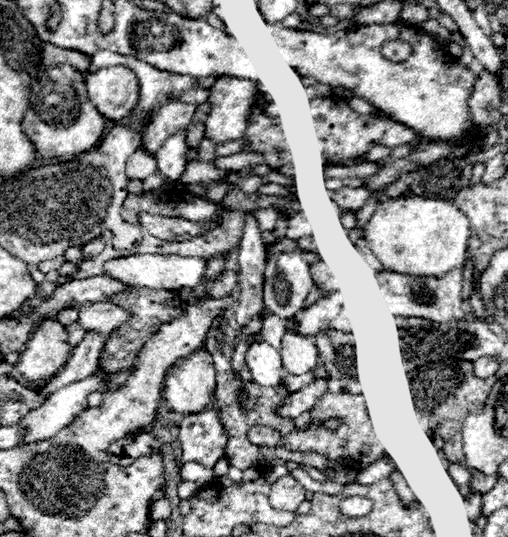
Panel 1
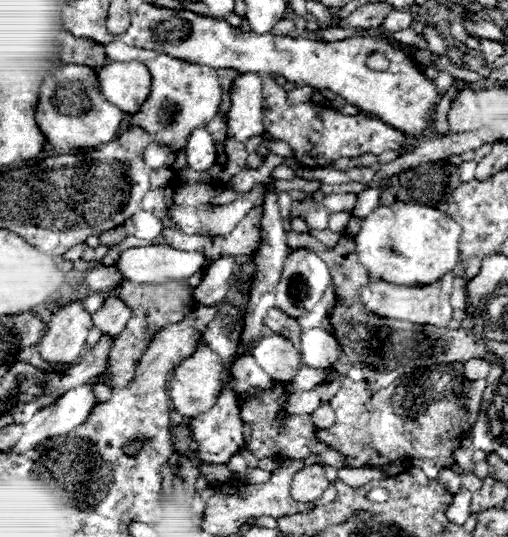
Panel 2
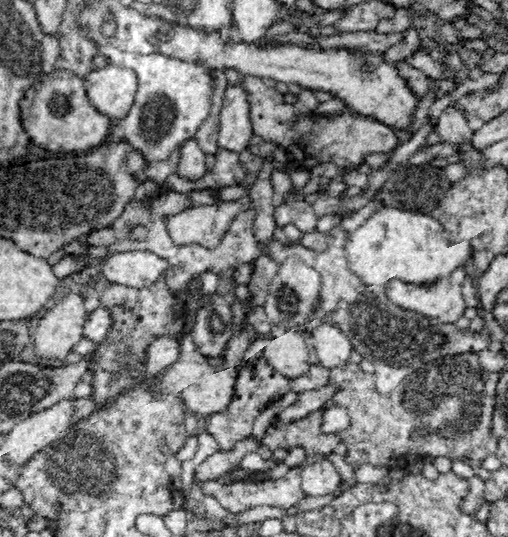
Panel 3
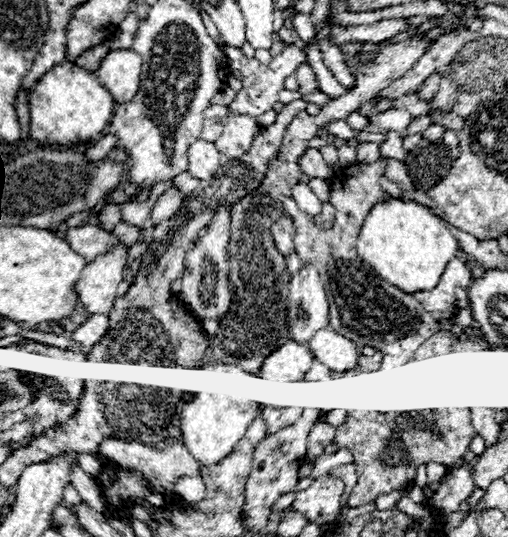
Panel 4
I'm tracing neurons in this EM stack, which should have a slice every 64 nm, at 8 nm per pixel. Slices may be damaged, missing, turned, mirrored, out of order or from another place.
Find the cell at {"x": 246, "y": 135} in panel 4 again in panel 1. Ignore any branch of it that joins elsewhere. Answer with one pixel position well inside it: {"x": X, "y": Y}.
{"x": 231, "y": 98}

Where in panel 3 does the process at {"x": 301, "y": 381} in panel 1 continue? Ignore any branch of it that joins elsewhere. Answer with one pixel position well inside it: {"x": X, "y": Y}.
{"x": 318, "y": 377}

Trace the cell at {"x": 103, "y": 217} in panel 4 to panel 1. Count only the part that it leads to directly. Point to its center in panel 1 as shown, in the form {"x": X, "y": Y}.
{"x": 93, "y": 248}

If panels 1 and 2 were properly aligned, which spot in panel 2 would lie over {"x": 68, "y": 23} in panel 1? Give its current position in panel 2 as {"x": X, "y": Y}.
{"x": 78, "y": 19}

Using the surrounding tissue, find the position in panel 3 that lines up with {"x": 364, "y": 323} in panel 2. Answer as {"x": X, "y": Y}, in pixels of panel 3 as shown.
{"x": 374, "y": 318}

